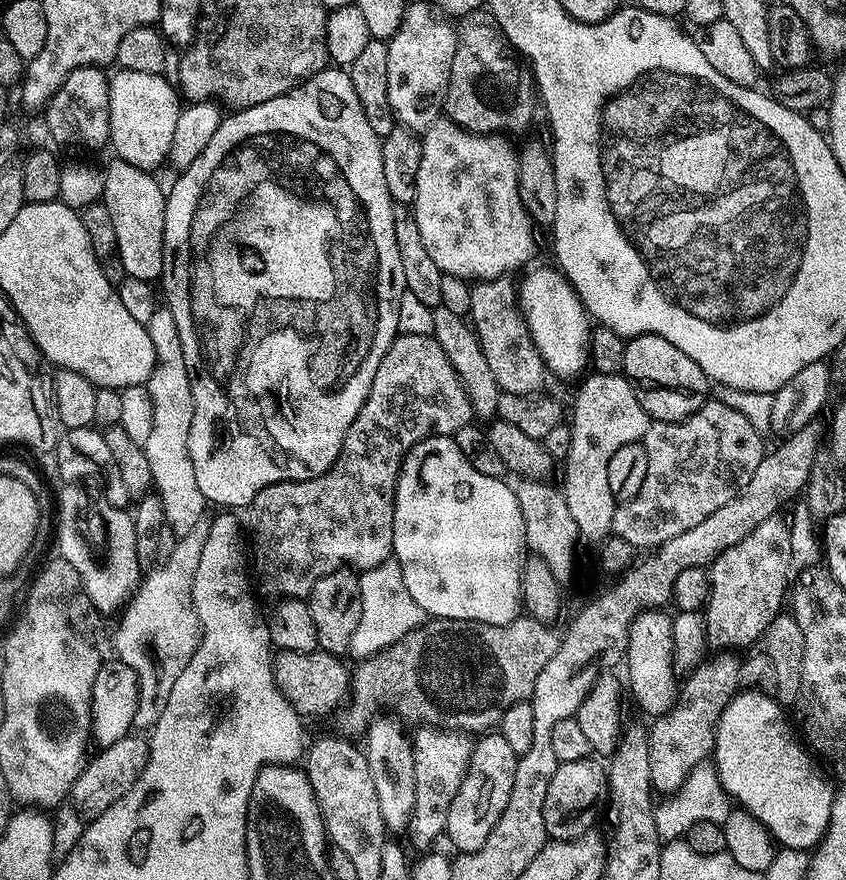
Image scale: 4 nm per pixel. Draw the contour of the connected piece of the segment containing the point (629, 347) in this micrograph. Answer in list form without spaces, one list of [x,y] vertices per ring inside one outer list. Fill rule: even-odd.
[[[634,336],[627,341],[623,375],[627,376],[629,382],[632,383],[638,402],[642,402],[642,406],[647,410],[653,421],[682,420],[696,411],[697,401],[701,399],[699,396],[702,373],[698,362],[686,358],[686,354],[682,354],[682,350],[678,350],[678,346],[666,342],[666,338],[661,336]]]

